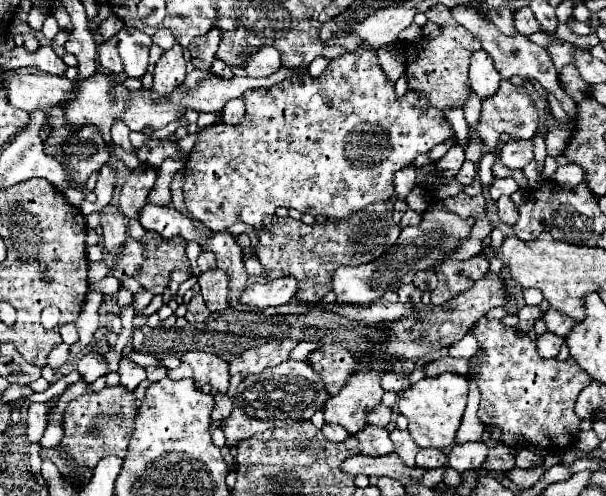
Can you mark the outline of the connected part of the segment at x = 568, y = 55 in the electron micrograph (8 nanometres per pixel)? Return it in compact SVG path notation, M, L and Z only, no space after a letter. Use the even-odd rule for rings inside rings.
M554 42L548 52L554 60L554 66L558 73L560 73L560 68L566 66L566 64L572 64L572 58L574 58L574 50L576 46L570 44L570 42Z

